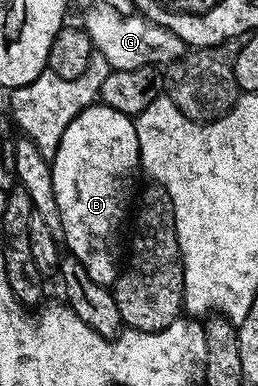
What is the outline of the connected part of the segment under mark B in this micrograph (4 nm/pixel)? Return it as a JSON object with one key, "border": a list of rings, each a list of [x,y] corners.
{"border":[[[91,105],[83,109],[79,115],[71,121],[63,133],[63,139],[59,143],[59,148],[56,149],[56,155],[53,162],[50,163],[52,185],[55,187],[56,203],[60,209],[60,219],[63,221],[64,227],[64,247],[69,254],[74,255],[82,265],[84,265],[85,272],[92,277],[100,286],[109,288],[116,280],[118,280],[118,272],[120,270],[120,255],[118,259],[118,238],[122,235],[122,222],[126,219],[126,210],[131,210],[132,200],[136,195],[136,187],[134,191],[134,178],[140,175],[140,164],[142,158],[140,157],[140,141],[136,137],[136,125],[131,116],[120,113],[111,107],[103,107],[101,105]]]}

